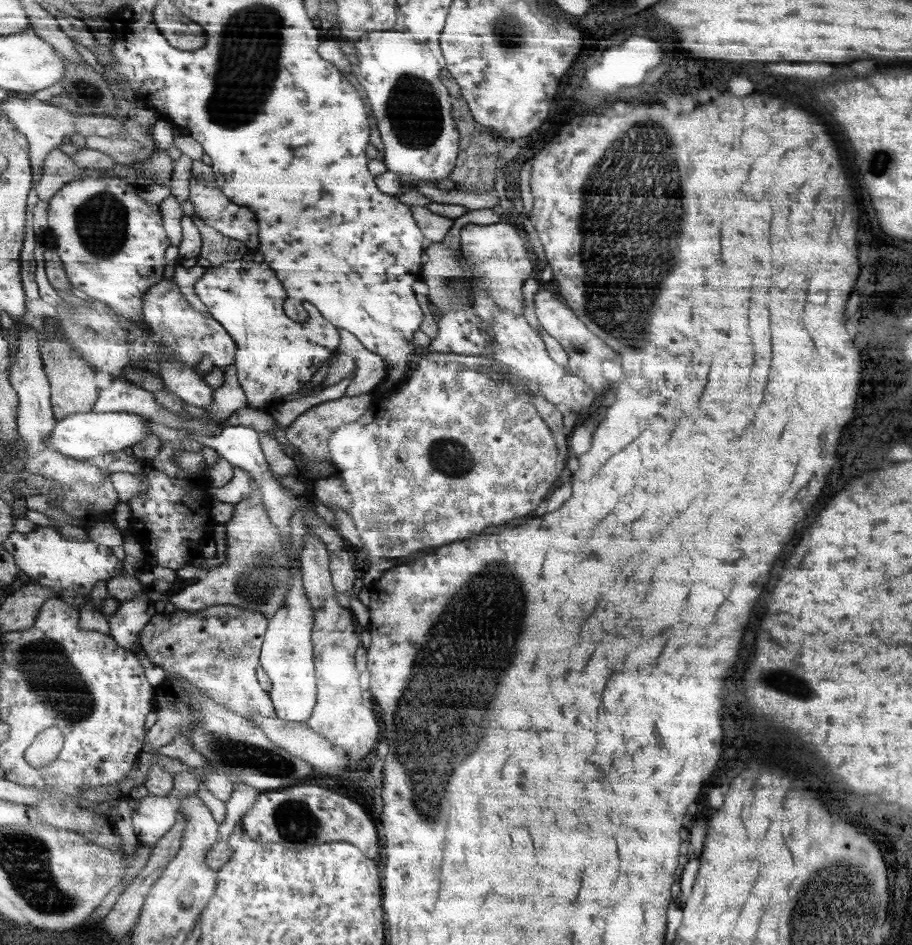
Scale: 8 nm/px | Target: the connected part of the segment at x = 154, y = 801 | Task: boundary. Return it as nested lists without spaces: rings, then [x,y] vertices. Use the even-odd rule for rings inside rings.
[[[147,796],[133,810],[133,830],[139,842],[155,846],[167,836],[181,818],[181,808],[169,796]]]

